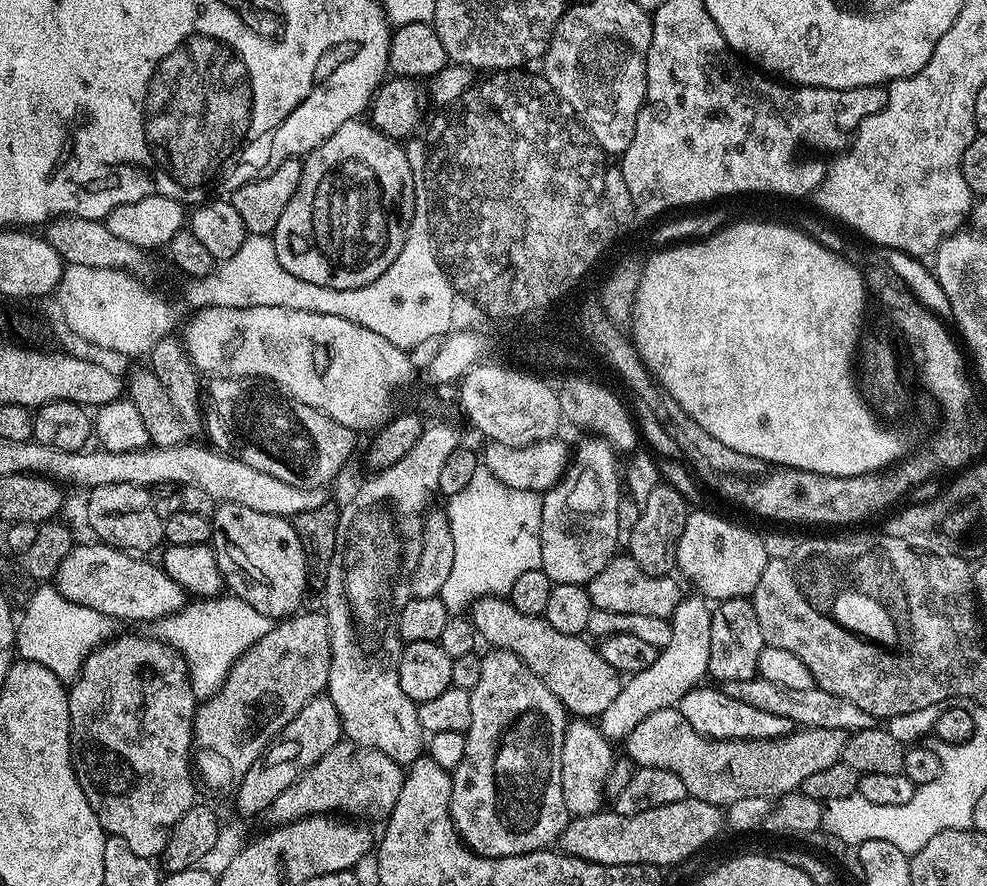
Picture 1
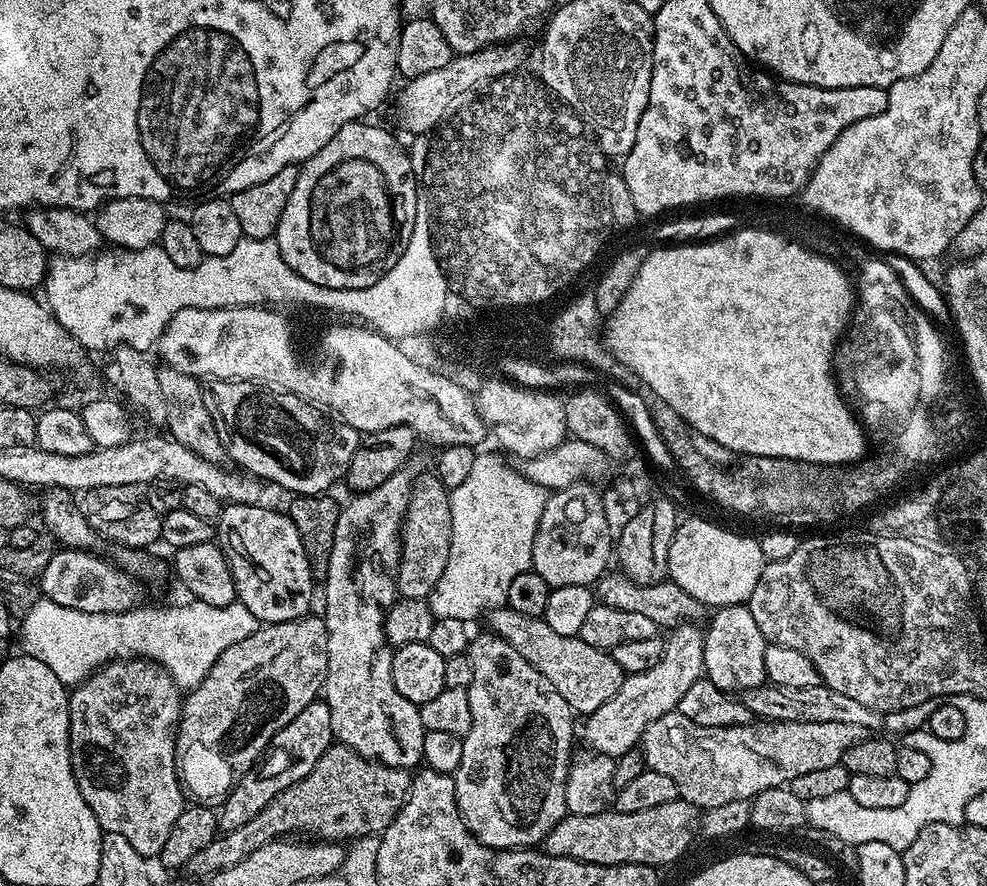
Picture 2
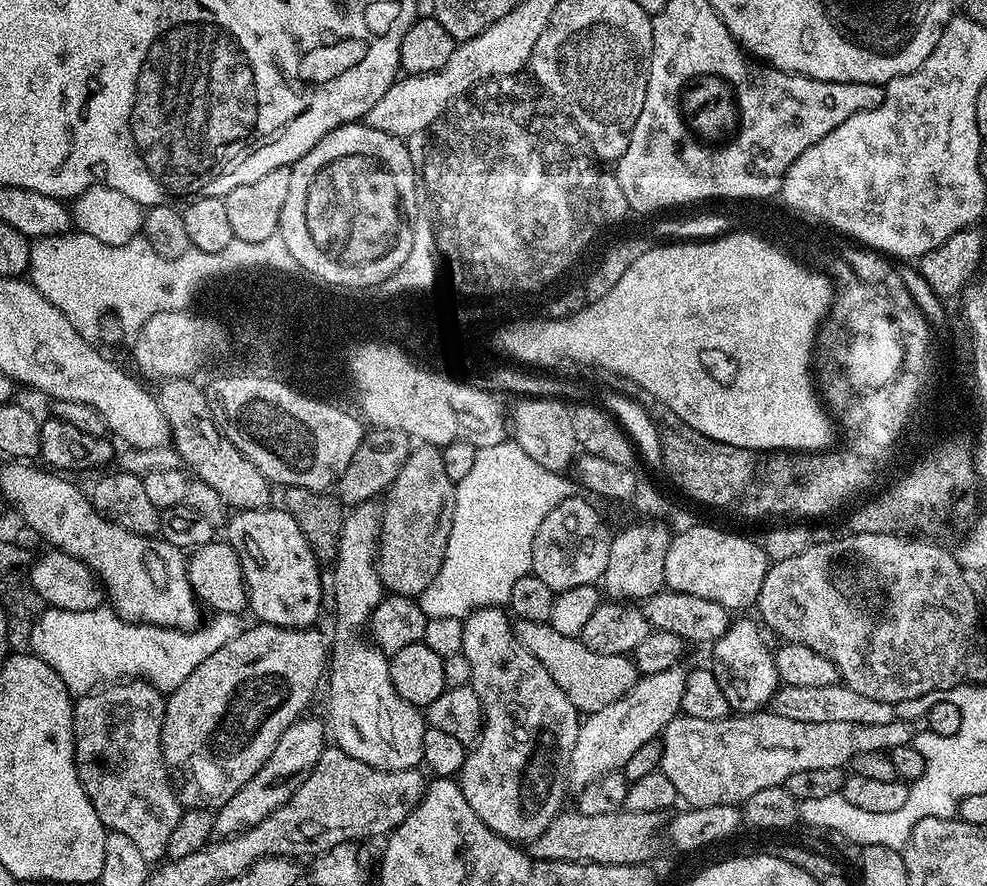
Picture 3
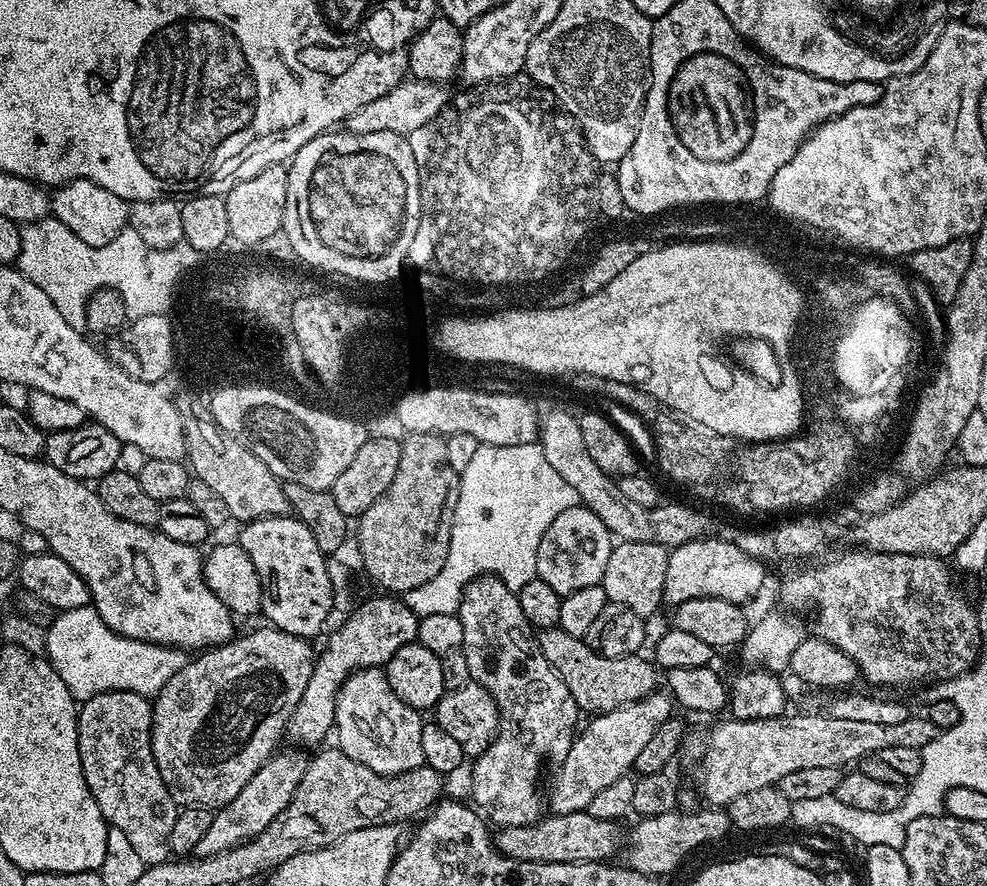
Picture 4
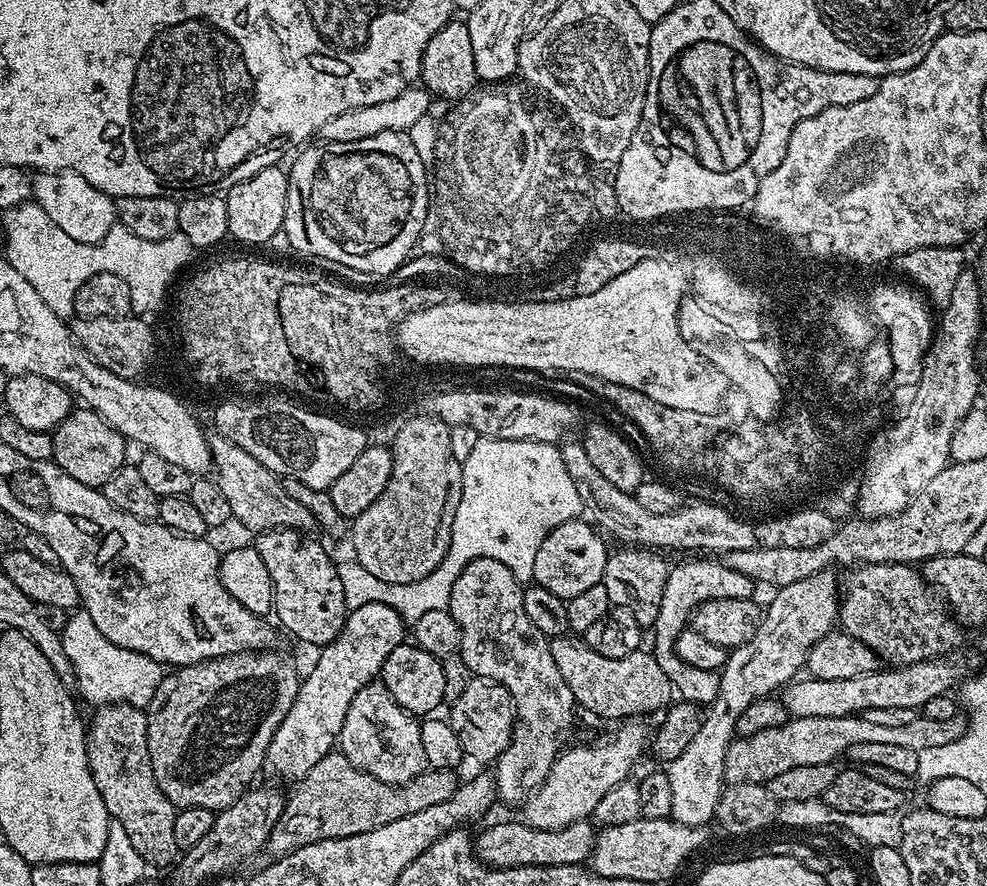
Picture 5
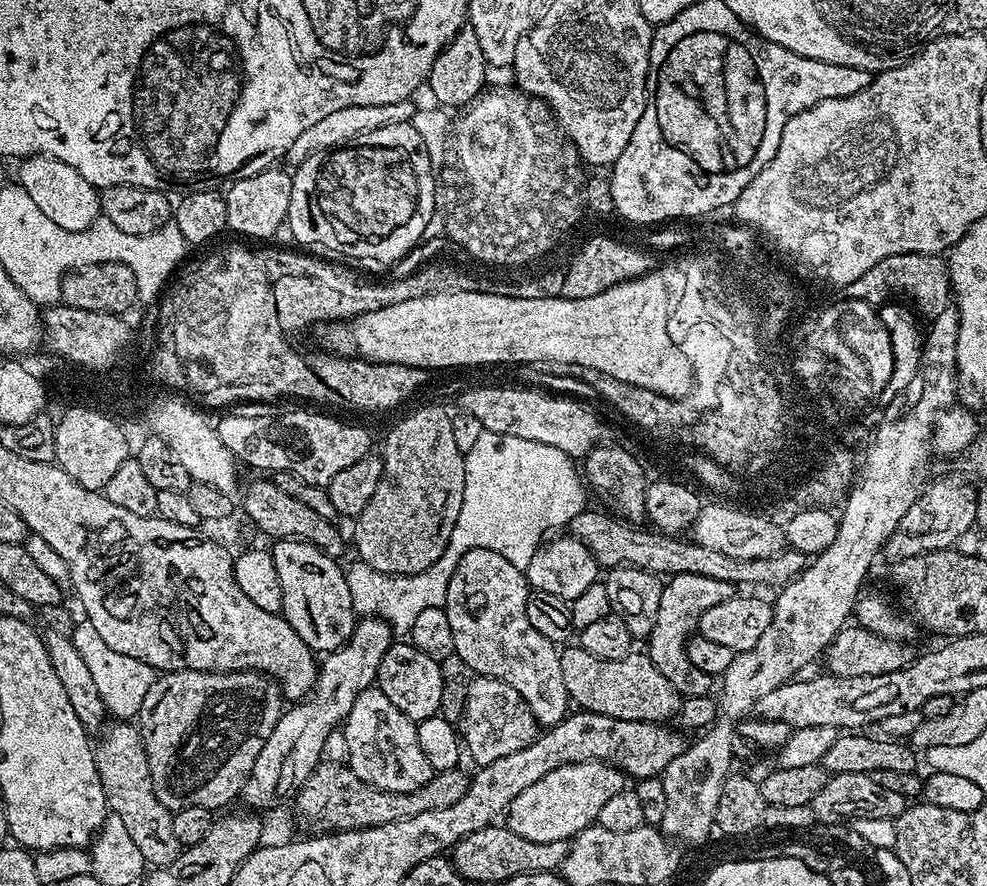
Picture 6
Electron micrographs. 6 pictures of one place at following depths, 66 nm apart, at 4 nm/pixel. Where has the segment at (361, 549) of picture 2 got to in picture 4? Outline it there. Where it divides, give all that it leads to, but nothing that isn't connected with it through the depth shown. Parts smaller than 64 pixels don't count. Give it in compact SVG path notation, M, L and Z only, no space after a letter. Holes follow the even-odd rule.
M362 668L346 678L336 699L334 740L354 762L370 766L383 776L397 776L424 764L422 758L422 726L425 721L417 709L411 708L394 690L390 690L387 671Z

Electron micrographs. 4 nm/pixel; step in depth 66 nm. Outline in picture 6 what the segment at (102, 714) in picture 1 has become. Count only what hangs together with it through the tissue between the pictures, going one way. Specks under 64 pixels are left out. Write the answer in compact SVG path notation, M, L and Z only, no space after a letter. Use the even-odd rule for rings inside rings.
M112 722L103 729L100 738L100 741L95 741L94 751L98 778L102 782L102 790L108 799L110 811L122 818L130 838L134 838L135 844L138 845L145 865L175 865L182 846L174 834L173 809L162 806L162 802L158 802L154 794L139 727L132 722Z

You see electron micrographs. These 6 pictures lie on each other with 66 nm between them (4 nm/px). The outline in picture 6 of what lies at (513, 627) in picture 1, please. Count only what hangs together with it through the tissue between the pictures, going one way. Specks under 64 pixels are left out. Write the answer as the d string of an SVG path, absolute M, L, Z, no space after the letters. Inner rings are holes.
M579 646L565 647L560 652L562 682L566 682L569 701L577 709L606 714L626 722L650 722L659 724L677 715L682 697L670 681L658 671L658 666L646 654L633 654L618 662L606 662L586 654Z

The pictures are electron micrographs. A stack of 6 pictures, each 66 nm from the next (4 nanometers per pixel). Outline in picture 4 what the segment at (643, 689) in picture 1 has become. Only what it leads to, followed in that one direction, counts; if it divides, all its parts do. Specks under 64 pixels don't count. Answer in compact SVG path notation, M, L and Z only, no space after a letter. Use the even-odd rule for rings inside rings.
M657 690L638 702L618 706L609 712L593 715L588 725L572 741L570 754L562 762L560 771L555 773L550 784L550 808L555 814L583 812L594 802L600 791L606 790L610 782L629 775L635 769L636 759L646 746L646 741L654 735L654 730L662 726L673 715L674 701L671 695Z

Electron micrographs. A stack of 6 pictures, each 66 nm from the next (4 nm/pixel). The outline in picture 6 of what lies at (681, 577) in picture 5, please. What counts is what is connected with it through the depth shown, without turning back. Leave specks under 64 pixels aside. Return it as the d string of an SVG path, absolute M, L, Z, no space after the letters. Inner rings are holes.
M678 574L665 583L662 598L658 602L658 619L654 621L654 630L646 638L646 655L670 681L670 686L680 692L681 697L706 696L713 691L713 677L702 674L702 670L698 670L698 666L690 662L688 641L699 629L702 614L706 614L710 606L726 602L726 598L737 595L737 592L737 585L718 578L708 578L706 574Z

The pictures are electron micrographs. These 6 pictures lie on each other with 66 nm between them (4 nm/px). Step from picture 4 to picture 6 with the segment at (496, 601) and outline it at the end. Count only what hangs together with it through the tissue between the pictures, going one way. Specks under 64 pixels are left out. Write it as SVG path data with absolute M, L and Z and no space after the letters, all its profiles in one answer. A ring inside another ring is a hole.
M475 548L466 550L458 566L454 566L454 574L450 574L450 582L446 586L443 610L450 621L450 630L454 630L454 654L462 658L476 676L489 676L518 690L526 706L530 706L537 725L551 726L569 715L570 701L566 682L562 682L562 662L557 645L542 638L542 634L530 626L530 618L526 618L529 591L527 575L516 568L514 562L506 562L506 558L502 558L502 554L494 554L494 550Z

